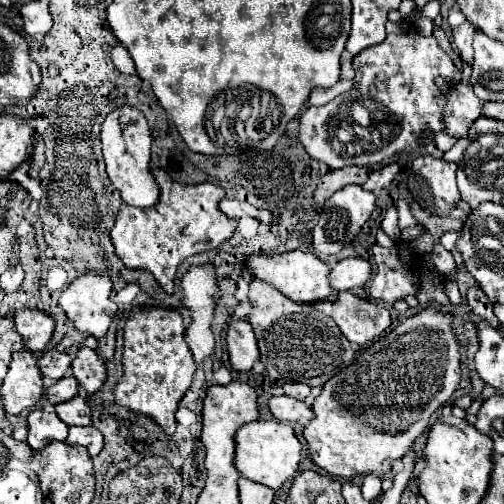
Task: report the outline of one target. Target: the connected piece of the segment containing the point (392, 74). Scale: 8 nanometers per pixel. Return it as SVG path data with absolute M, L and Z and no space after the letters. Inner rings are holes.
M387 22L387 30L387 40L365 48L365 52L353 58L354 87L363 94L341 96L321 108L309 106L299 118L299 142L313 160L329 168L375 166L397 152L419 150L427 134L435 136L445 132L445 94L435 86L433 78L442 76L457 86L462 72L453 66L453 60L439 46L435 36L419 34L411 22ZM353 100L373 100L373 122L369 126L359 124L355 118L351 108Z

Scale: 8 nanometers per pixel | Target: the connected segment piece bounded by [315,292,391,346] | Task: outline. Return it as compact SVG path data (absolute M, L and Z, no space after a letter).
M339 292L335 302L317 302L319 312L337 322L341 332L359 346L373 344L389 326L391 316L383 304L375 304L353 296L351 292Z

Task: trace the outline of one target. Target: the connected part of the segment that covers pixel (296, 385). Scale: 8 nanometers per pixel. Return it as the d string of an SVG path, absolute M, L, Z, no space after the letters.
M287 382L287 384L283 384L283 390L287 396L297 398L297 400L305 400L311 392L311 388L307 384L301 384L301 382Z

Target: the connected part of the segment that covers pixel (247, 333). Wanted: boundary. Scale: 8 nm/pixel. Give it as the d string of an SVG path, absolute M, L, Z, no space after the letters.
M231 320L227 328L227 348L231 366L237 372L249 372L259 360L259 348L253 328L247 320Z

